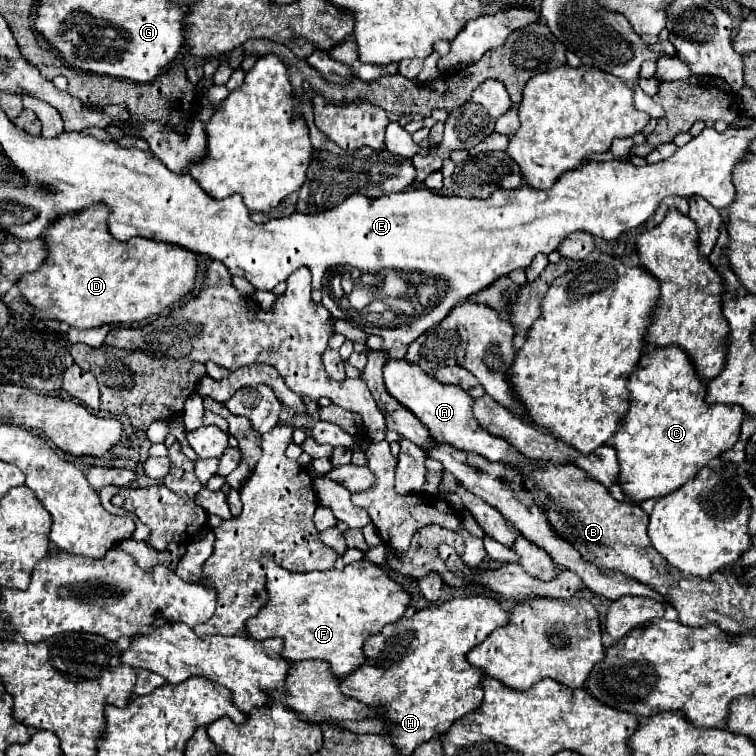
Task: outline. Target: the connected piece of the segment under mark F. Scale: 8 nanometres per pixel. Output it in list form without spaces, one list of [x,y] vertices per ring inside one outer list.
[[[357,561],[339,569],[329,571],[313,571],[313,573],[289,573],[279,565],[267,567],[267,603],[261,611],[245,623],[245,635],[251,639],[267,639],[281,637],[283,651],[281,657],[287,661],[305,661],[319,659],[327,661],[333,675],[349,675],[363,663],[363,643],[367,637],[377,635],[387,623],[397,621],[403,611],[409,607],[409,595],[403,591],[399,583],[395,583],[383,567],[377,567],[369,561]]]

